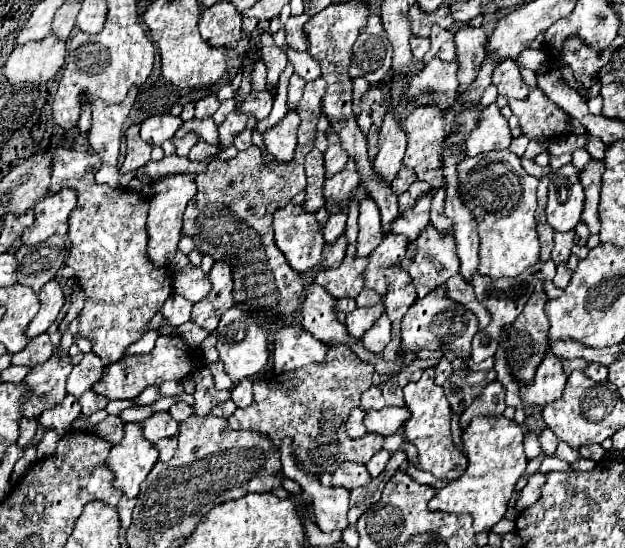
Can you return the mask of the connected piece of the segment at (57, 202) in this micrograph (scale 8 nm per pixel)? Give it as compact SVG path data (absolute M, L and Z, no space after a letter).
M62 189L58 193L50 193L42 201L38 201L34 207L36 221L24 229L22 243L36 245L40 241L46 241L50 235L54 235L58 231L58 227L62 223L68 221L74 207L76 207L74 189Z

